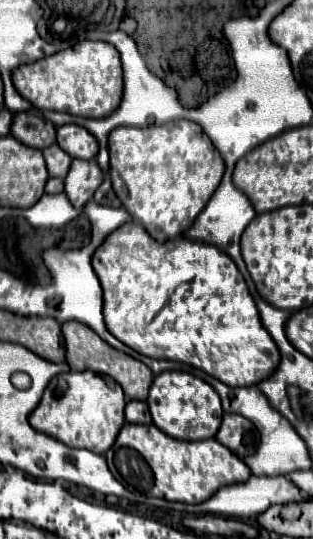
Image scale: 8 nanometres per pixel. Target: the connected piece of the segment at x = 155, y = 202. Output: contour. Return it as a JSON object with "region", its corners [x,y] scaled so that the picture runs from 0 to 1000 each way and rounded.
{"region":[[[575,221],[466,239],[377,236],[351,247],[351,332],[396,388],[505,451],[575,440],[658,384],[716,325],[696,276],[633,228]]]}

